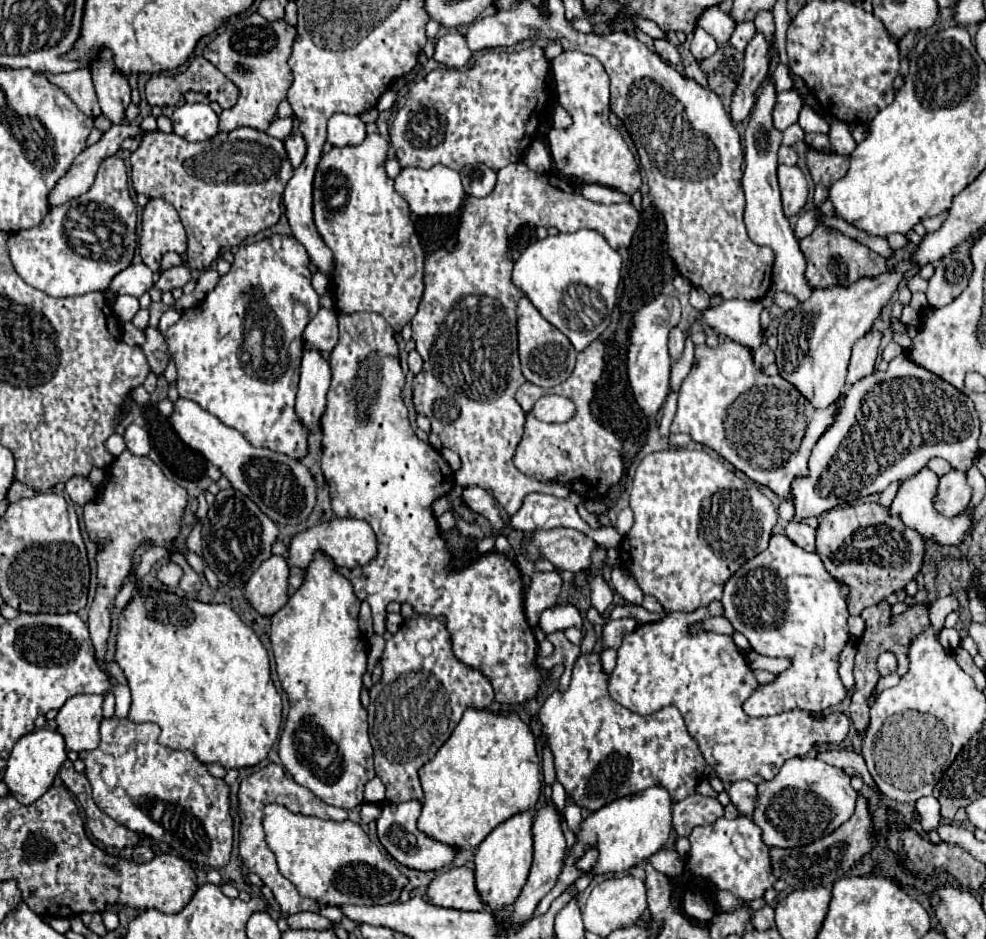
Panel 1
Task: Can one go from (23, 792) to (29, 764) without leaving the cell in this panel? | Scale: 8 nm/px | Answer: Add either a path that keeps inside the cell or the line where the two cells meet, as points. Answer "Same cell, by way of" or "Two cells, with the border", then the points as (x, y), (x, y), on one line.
Same cell, by way of (26, 778)

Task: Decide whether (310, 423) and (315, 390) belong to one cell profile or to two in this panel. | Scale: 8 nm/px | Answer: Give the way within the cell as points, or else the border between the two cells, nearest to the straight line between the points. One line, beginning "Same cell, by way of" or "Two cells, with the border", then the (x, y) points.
Same cell, by way of (314, 420)

